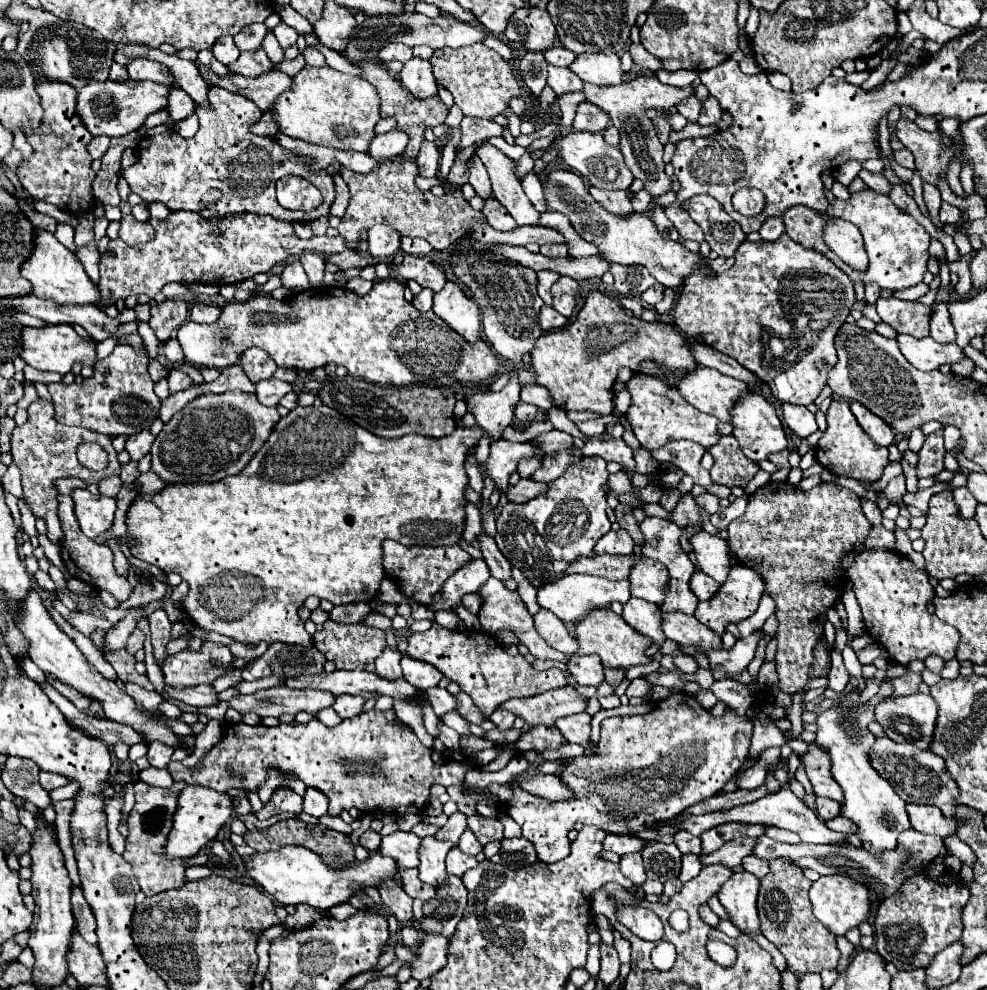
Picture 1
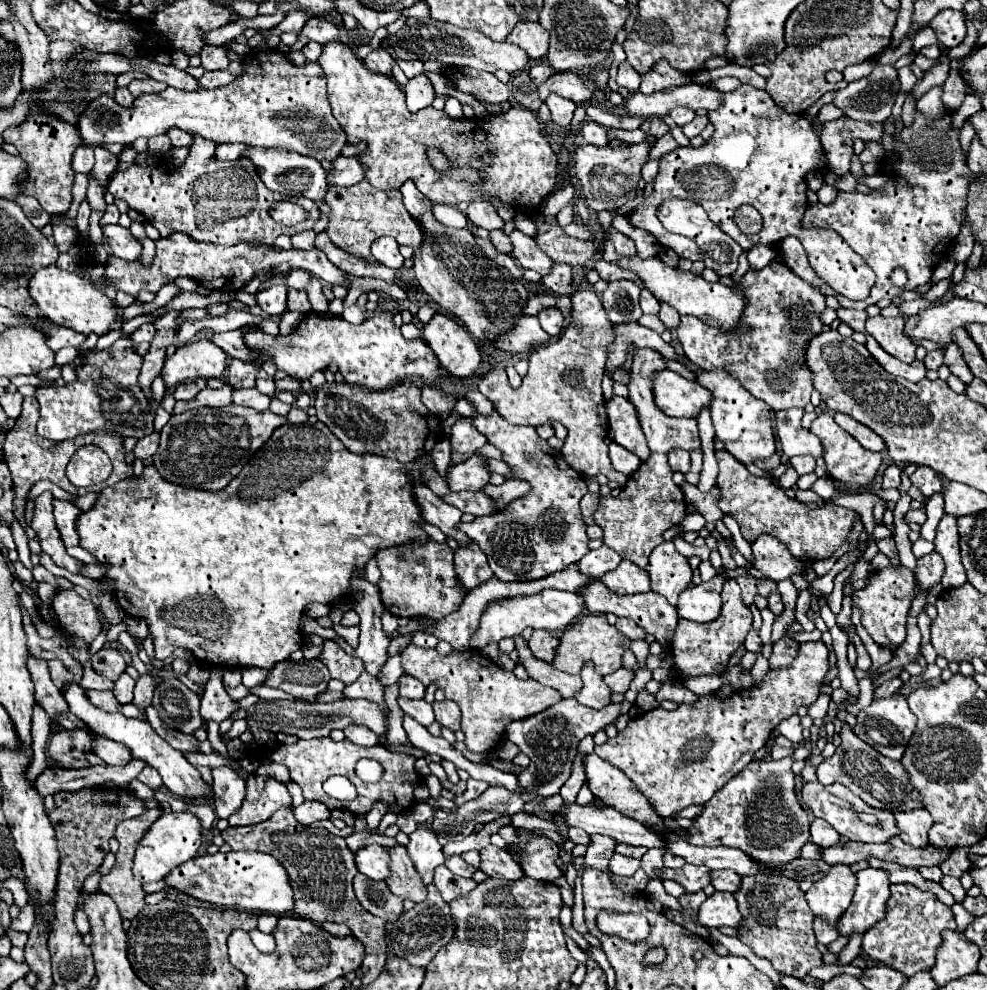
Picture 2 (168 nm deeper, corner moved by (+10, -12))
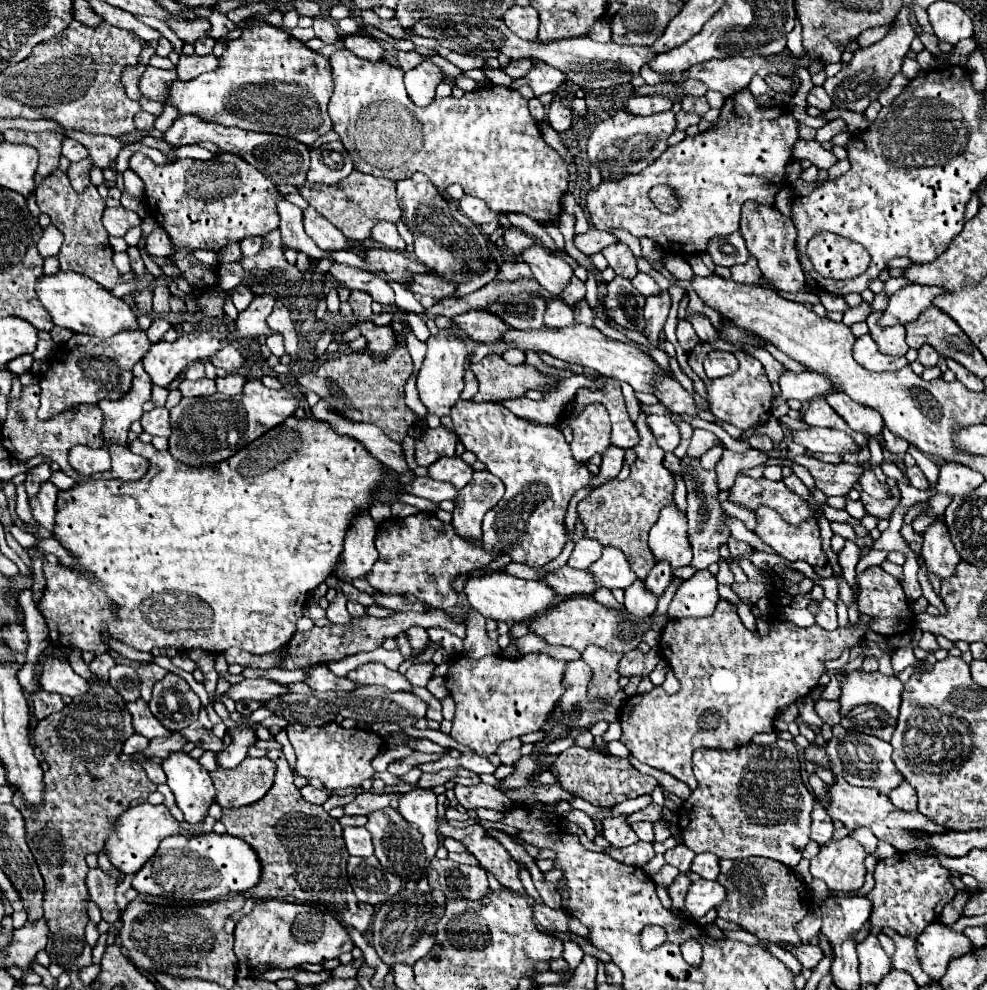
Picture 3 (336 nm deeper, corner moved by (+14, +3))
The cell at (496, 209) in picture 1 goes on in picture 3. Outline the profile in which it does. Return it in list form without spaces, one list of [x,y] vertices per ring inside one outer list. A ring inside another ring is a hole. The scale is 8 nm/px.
[[[509,228],[509,230],[505,230],[503,238],[505,238],[505,246],[507,246],[511,252],[515,252],[515,254],[521,254],[521,252],[525,252],[525,248],[531,248],[533,244],[537,244],[535,238],[527,236],[527,234],[521,232],[519,228]]]

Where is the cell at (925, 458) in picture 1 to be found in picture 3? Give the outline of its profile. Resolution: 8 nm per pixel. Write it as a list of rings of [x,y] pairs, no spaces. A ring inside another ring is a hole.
[[[919,466],[907,468],[907,476],[909,476],[911,486],[915,486],[917,490],[929,490],[929,482],[927,482],[927,478],[925,478],[925,474],[921,472]]]

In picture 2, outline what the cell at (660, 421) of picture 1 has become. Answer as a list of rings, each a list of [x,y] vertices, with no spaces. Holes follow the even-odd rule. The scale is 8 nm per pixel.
[[[613,397],[605,403],[605,407],[609,415],[613,441],[633,451],[641,461],[649,459],[649,445],[645,443],[645,435],[641,431],[637,409],[633,407],[633,403],[629,403],[629,399],[625,397]]]

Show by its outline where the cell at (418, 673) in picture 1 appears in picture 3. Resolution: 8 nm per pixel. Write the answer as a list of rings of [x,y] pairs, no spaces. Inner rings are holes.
[[[431,660],[429,662],[413,662],[409,668],[407,668],[407,674],[405,678],[409,678],[409,682],[413,686],[427,686],[427,682],[433,678],[435,674],[435,668],[437,664],[433,664]]]

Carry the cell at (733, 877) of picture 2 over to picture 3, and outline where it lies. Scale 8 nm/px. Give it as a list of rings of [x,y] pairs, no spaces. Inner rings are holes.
[[[697,854],[691,864],[691,872],[705,880],[715,880],[715,876],[719,876],[719,858],[713,854]]]

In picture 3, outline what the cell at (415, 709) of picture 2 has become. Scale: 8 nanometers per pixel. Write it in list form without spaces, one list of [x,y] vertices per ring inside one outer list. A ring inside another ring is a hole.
[[[367,662],[367,664],[351,670],[347,674],[347,678],[353,680],[355,684],[359,684],[359,686],[375,684],[375,686],[389,688],[393,692],[399,692],[399,690],[409,692],[411,690],[411,684],[409,684],[409,680],[403,674],[399,674],[395,670],[389,670],[381,662]]]

